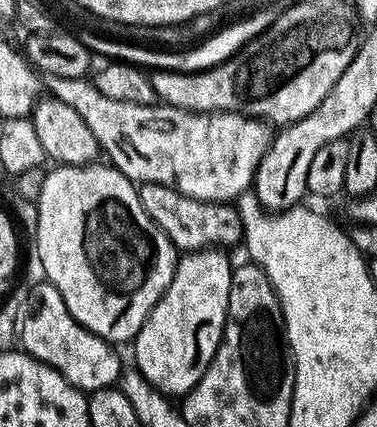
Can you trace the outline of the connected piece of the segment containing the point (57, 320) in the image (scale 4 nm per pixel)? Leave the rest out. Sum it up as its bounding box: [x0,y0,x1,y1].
[18,282,122,394]

